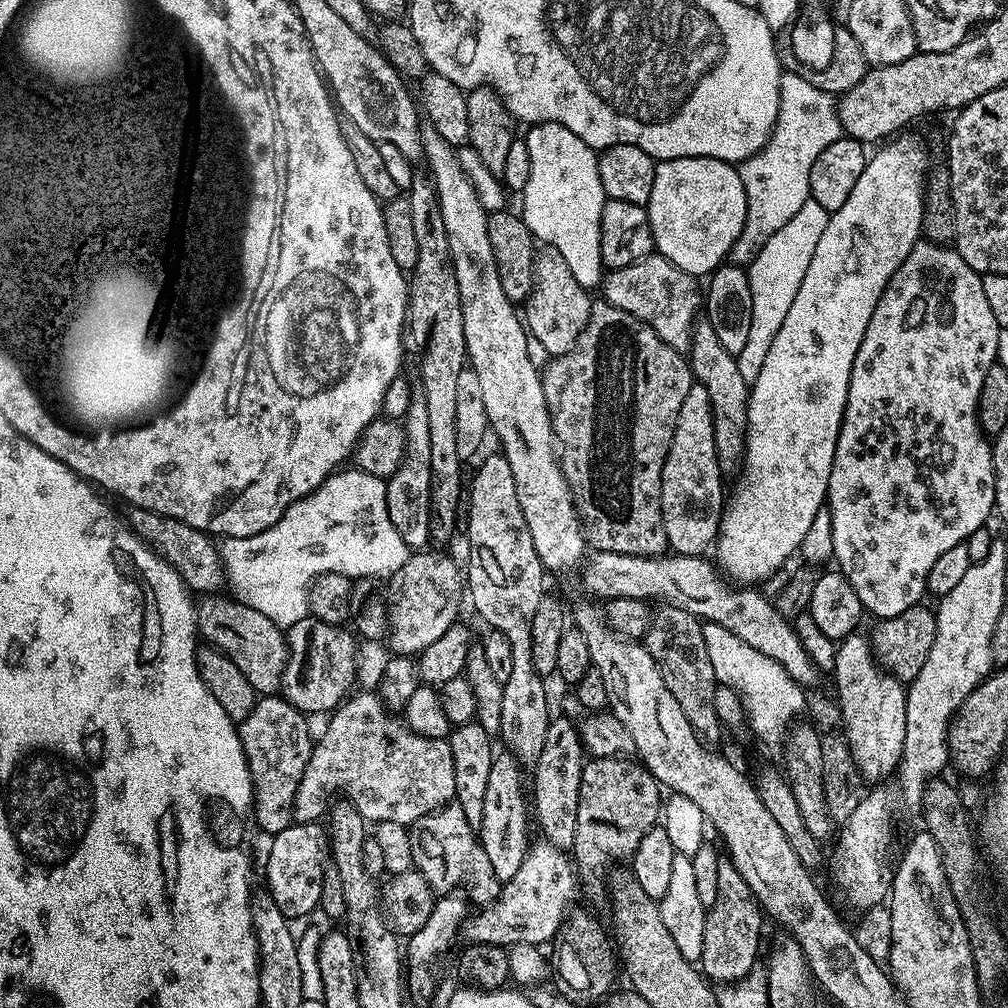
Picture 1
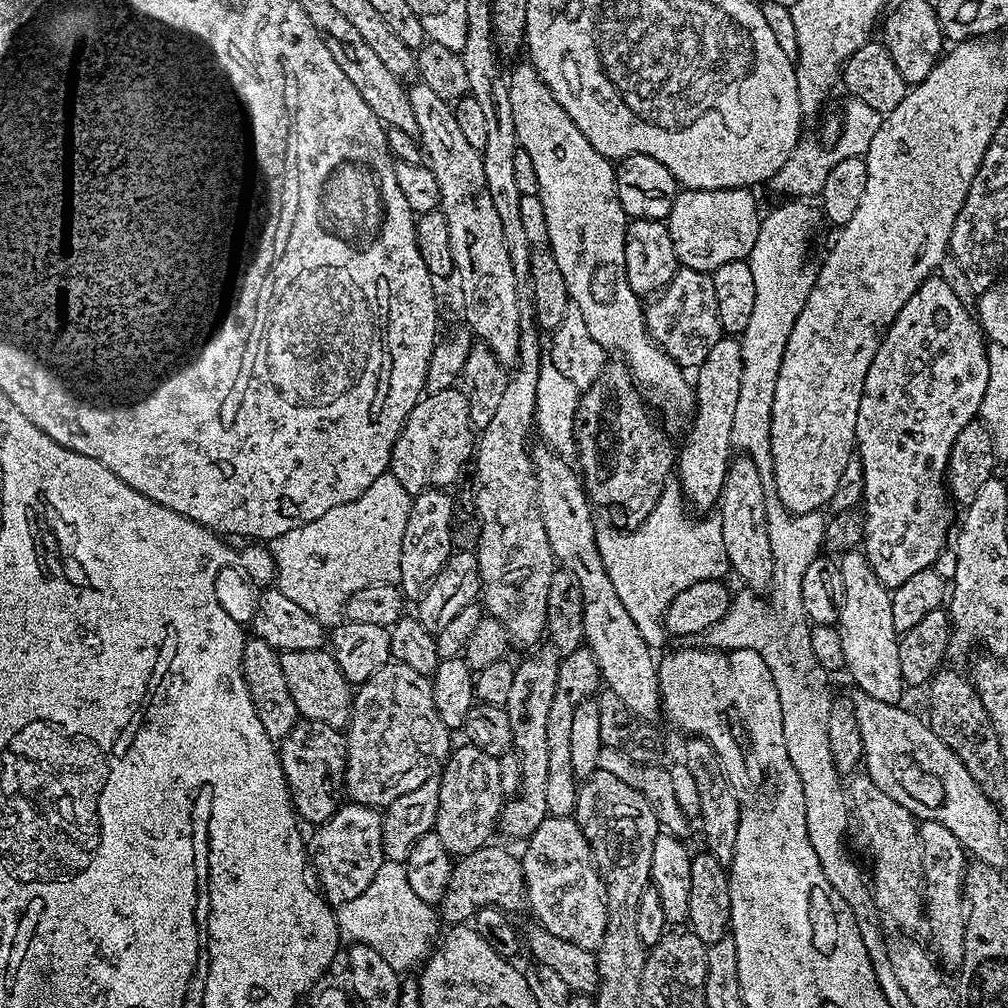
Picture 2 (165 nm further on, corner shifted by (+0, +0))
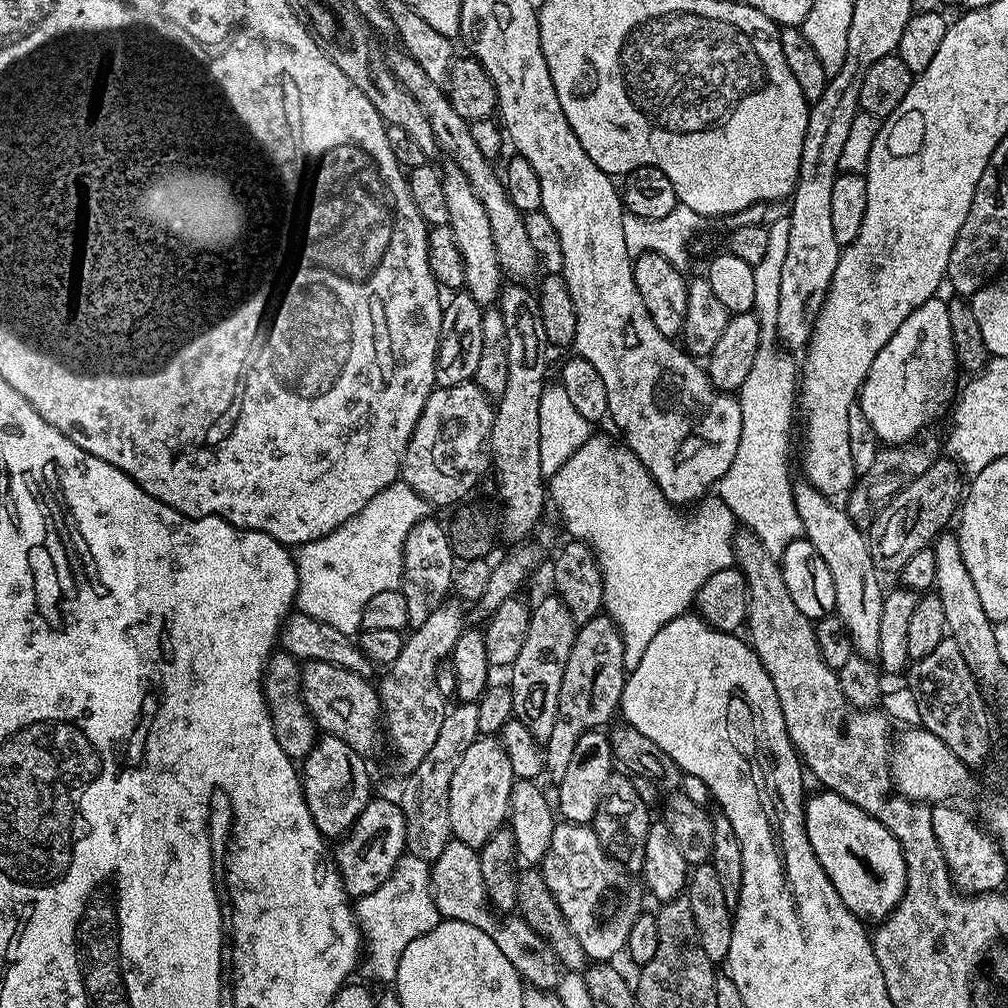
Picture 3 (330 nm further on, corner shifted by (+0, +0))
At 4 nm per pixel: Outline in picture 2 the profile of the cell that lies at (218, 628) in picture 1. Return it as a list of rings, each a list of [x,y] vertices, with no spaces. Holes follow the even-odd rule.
[[[314,649],[285,651],[278,661],[283,683],[289,695],[292,696],[297,713],[303,719],[317,720],[330,725],[331,728],[343,729],[350,715],[354,688],[341,675],[340,668],[331,653]]]

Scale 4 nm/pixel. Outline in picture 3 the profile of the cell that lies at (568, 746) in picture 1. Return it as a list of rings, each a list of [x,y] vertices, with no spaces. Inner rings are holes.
[[[597,614],[583,621],[579,625],[576,641],[566,662],[554,730],[550,730],[546,737],[546,747],[543,749],[544,766],[547,775],[553,776],[553,781],[559,782],[564,777],[566,766],[570,766],[570,762],[578,755],[578,738],[599,729],[600,723],[612,711],[615,713],[619,709],[625,679],[623,638],[617,623],[607,614]]]

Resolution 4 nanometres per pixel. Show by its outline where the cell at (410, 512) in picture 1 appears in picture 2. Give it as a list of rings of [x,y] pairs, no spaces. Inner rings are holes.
[[[433,486],[412,496],[412,505],[406,518],[406,534],[402,534],[400,551],[398,588],[405,597],[416,596],[419,592],[421,595],[454,551],[451,533],[454,503],[444,492],[447,491]]]

